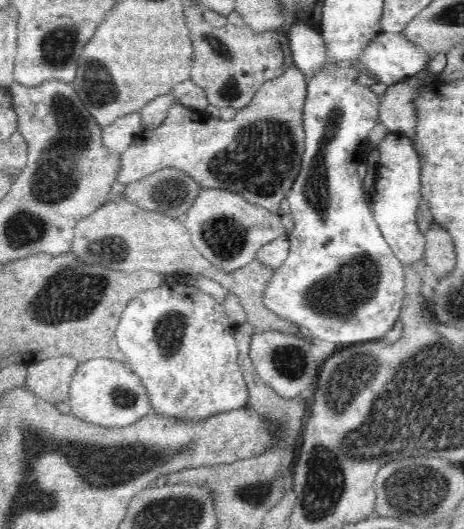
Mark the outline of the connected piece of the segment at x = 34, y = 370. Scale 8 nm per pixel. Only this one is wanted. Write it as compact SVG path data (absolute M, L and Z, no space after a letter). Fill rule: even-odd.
M70 355L46 358L27 366L27 387L55 406L69 401L70 382L79 361Z

